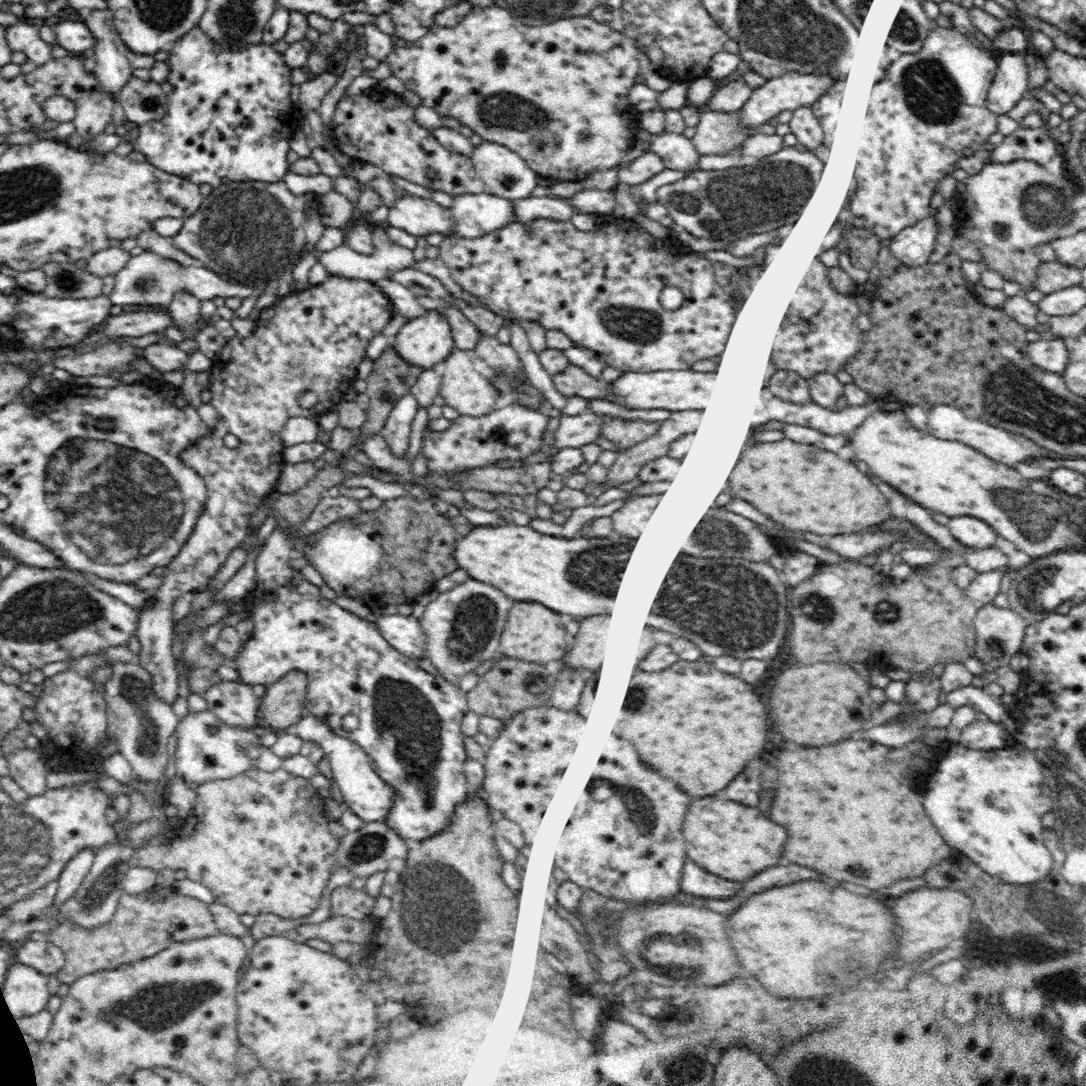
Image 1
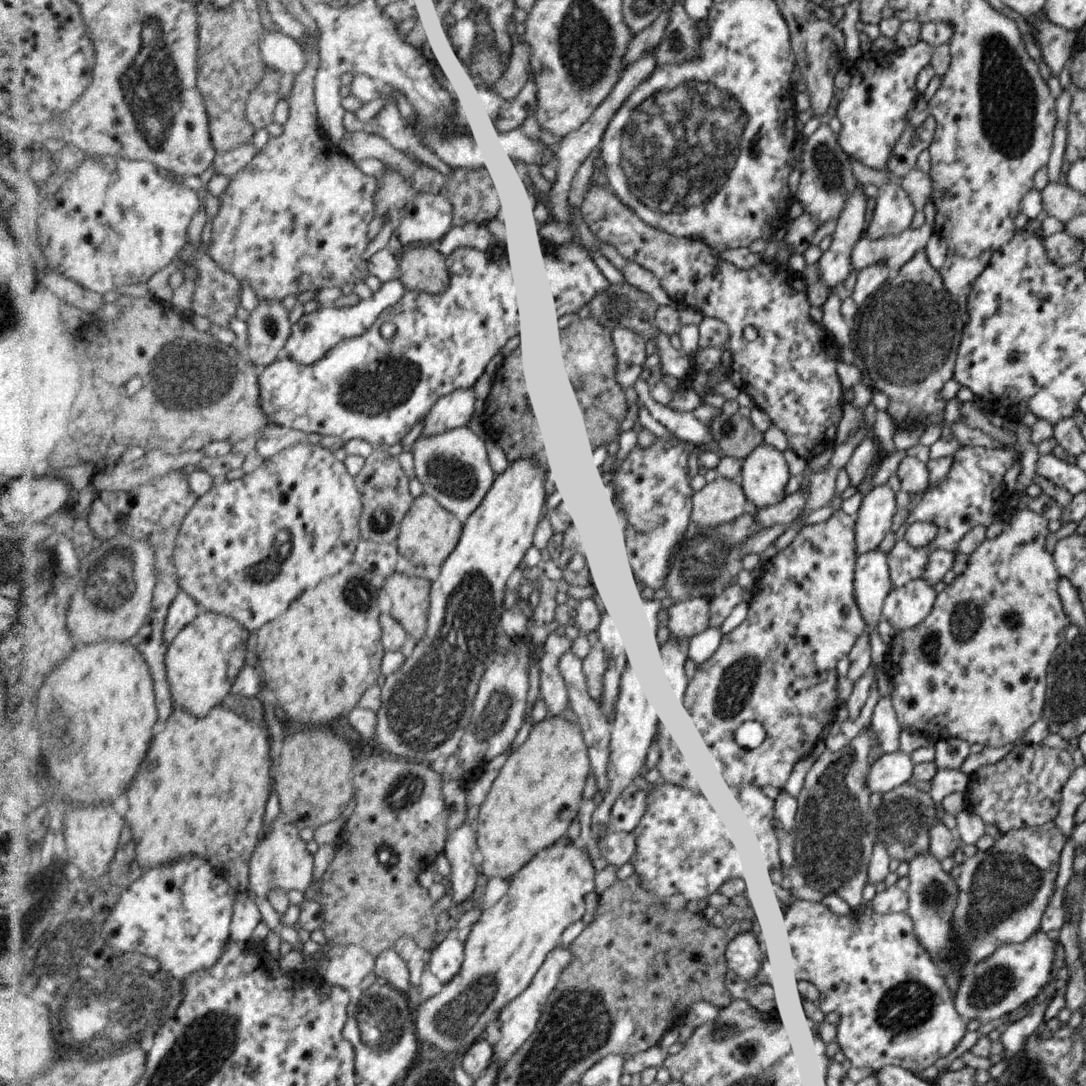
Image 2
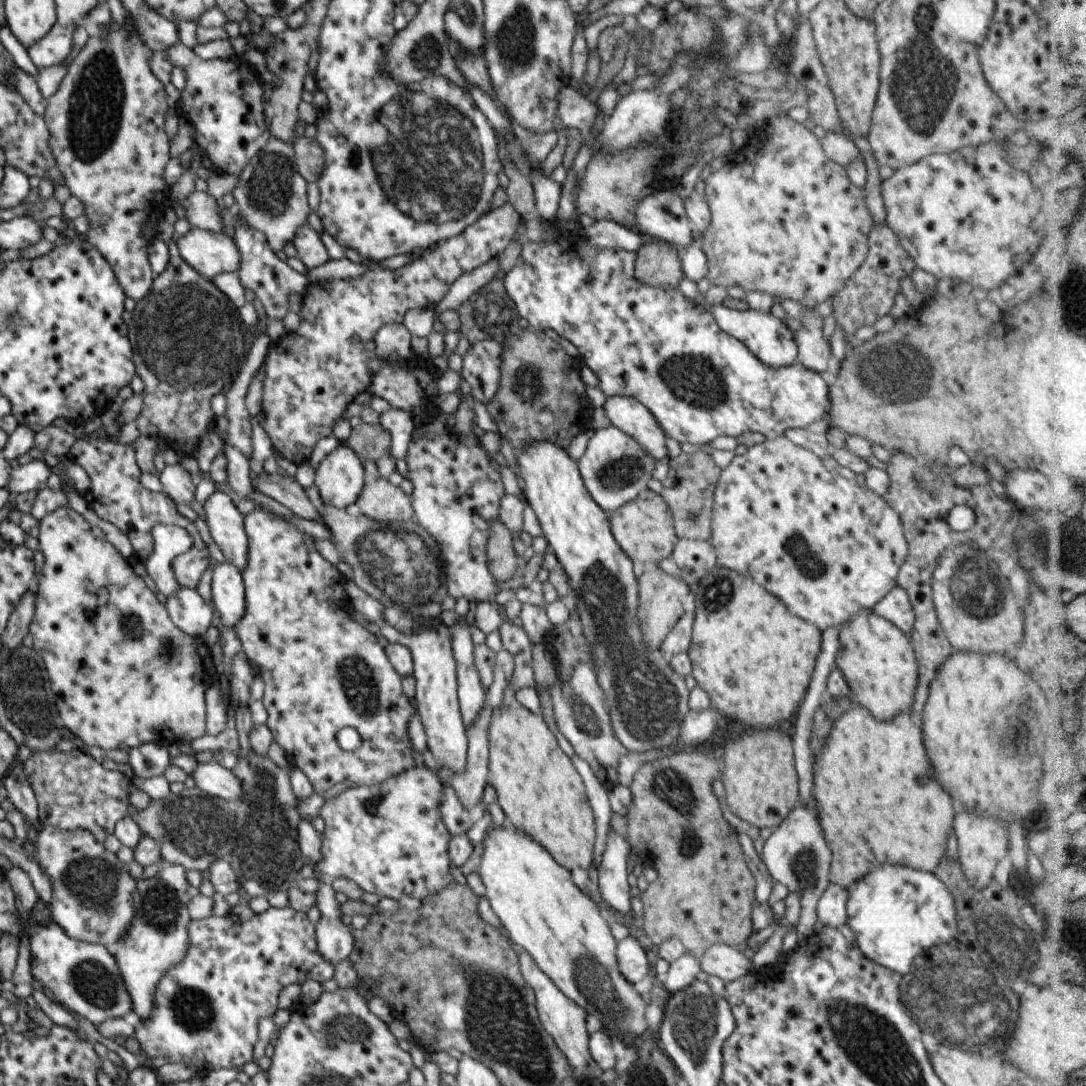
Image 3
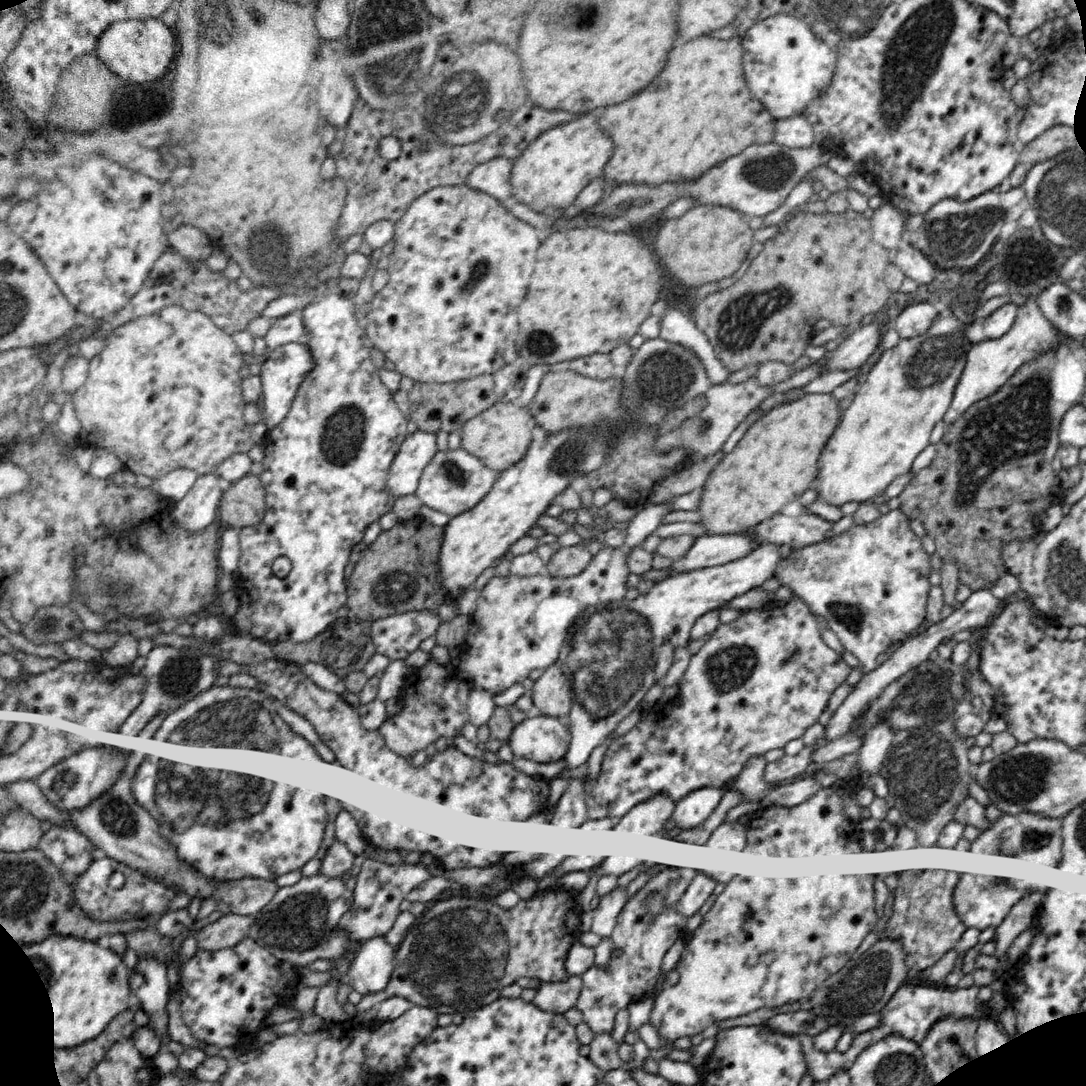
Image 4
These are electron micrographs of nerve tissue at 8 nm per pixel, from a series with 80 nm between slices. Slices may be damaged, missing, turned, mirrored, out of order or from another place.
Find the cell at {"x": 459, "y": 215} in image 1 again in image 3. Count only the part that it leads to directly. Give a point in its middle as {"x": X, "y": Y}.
{"x": 229, "y": 593}

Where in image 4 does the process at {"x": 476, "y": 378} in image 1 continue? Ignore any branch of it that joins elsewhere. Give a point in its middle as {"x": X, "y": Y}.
{"x": 551, "y": 695}

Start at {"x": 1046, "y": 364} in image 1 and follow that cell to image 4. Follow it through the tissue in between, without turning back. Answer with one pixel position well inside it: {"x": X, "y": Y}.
{"x": 1081, "y": 426}

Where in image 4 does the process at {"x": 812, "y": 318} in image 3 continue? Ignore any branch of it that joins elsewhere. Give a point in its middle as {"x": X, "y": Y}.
{"x": 286, "y": 328}

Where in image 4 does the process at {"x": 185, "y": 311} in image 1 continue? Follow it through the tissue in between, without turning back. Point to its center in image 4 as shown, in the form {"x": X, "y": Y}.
{"x": 369, "y": 973}

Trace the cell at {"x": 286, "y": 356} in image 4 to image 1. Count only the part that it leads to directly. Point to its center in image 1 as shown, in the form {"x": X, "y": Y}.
{"x": 369, "y": 797}

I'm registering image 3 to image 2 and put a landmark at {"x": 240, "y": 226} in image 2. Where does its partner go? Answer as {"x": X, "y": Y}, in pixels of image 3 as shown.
{"x": 837, "y": 223}

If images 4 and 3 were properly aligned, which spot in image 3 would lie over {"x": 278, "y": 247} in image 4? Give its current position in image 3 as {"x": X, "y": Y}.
{"x": 898, "y": 380}

